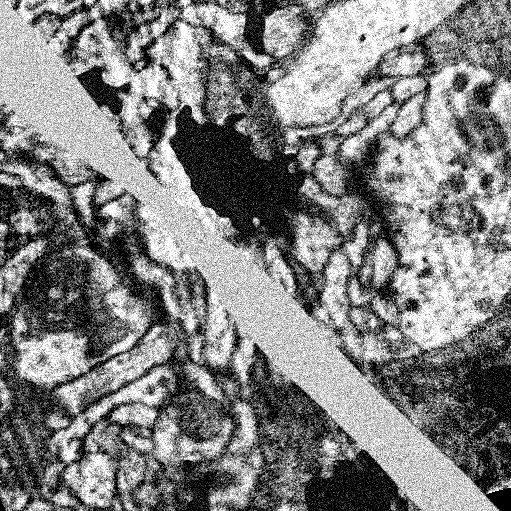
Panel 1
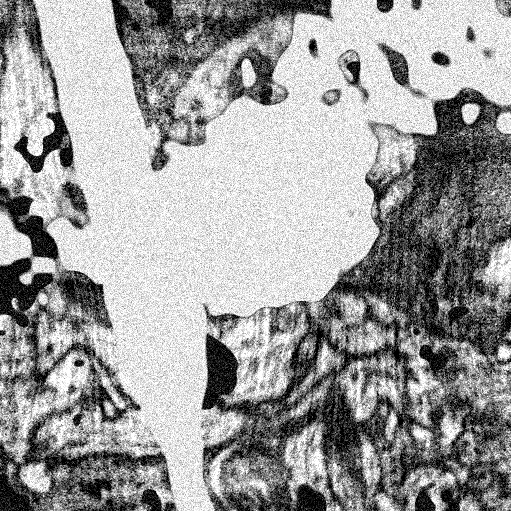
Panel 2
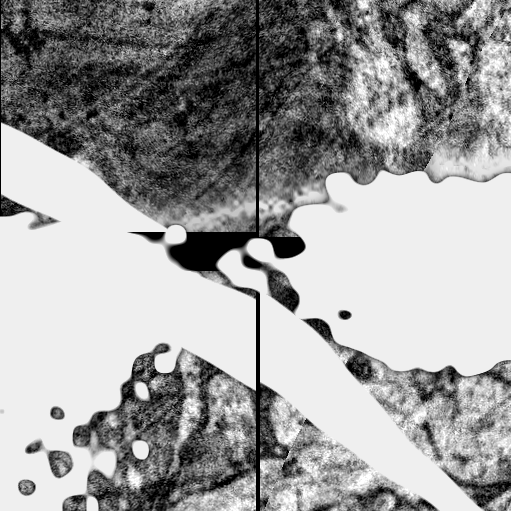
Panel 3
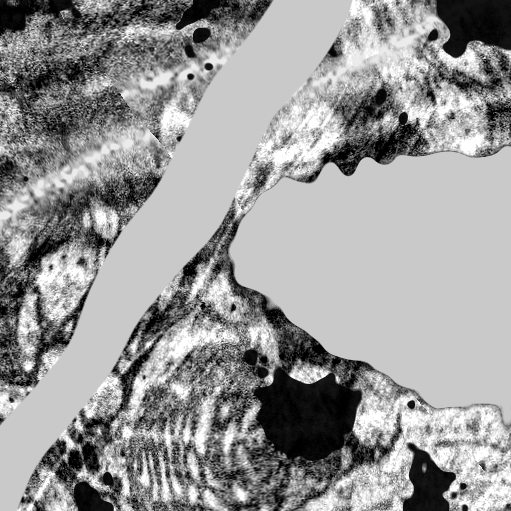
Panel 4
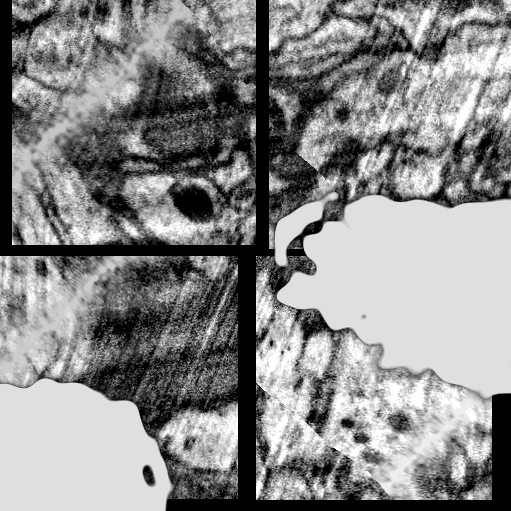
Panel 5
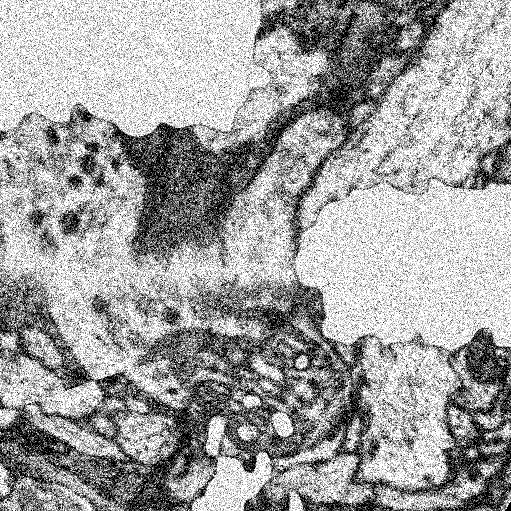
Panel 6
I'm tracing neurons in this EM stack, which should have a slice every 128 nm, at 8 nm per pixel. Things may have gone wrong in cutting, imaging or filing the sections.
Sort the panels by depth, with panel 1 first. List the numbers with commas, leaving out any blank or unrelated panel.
1, 2, 5, 6, 4, 3

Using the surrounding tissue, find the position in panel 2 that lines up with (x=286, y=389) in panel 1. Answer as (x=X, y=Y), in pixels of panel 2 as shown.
(x=396, y=266)

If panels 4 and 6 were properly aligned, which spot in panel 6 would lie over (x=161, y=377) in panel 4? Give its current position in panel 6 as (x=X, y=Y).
(x=176, y=393)

